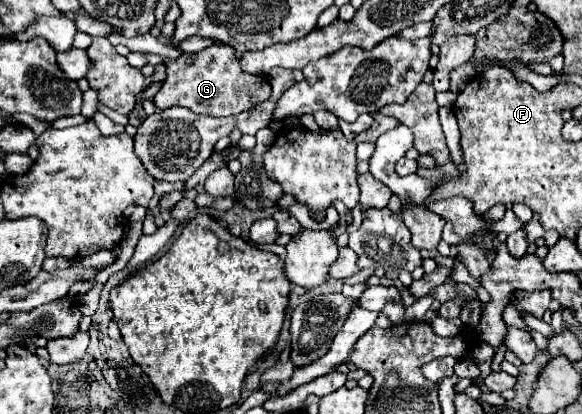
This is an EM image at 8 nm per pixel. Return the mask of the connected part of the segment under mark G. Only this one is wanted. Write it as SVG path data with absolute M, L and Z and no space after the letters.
M215 44L197 54L181 54L175 60L167 60L169 72L161 90L153 102L157 110L183 106L199 116L235 116L239 112L257 106L271 96L271 84L267 76L253 76L241 70L237 54L231 46Z

